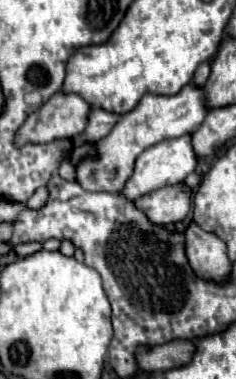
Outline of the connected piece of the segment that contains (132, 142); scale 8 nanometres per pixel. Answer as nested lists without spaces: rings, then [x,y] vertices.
[[[187,84],[179,94],[175,96],[155,96],[155,94],[145,94],[145,98],[127,114],[123,114],[113,130],[101,138],[95,144],[95,156],[85,156],[75,168],[77,168],[77,182],[91,192],[109,192],[109,194],[119,194],[125,180],[133,172],[135,158],[149,146],[169,140],[169,138],[179,138],[183,134],[191,134],[193,130],[199,128],[207,114],[207,108],[203,106],[203,90],[197,86]]]

